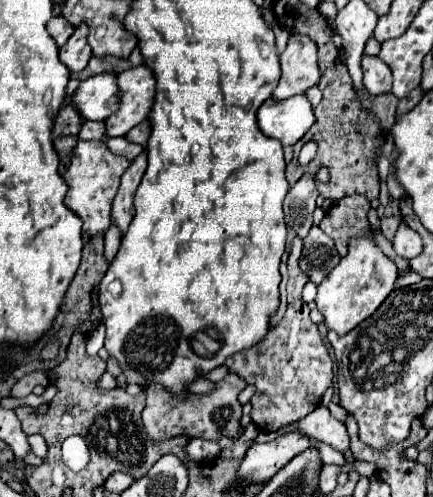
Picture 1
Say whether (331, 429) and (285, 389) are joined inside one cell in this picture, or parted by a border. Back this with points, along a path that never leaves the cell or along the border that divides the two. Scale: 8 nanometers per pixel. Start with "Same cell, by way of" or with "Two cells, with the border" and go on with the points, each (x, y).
Two cells, with the border (261, 431), (266, 433), (278, 431), (289, 424), (302, 420), (320, 405)

